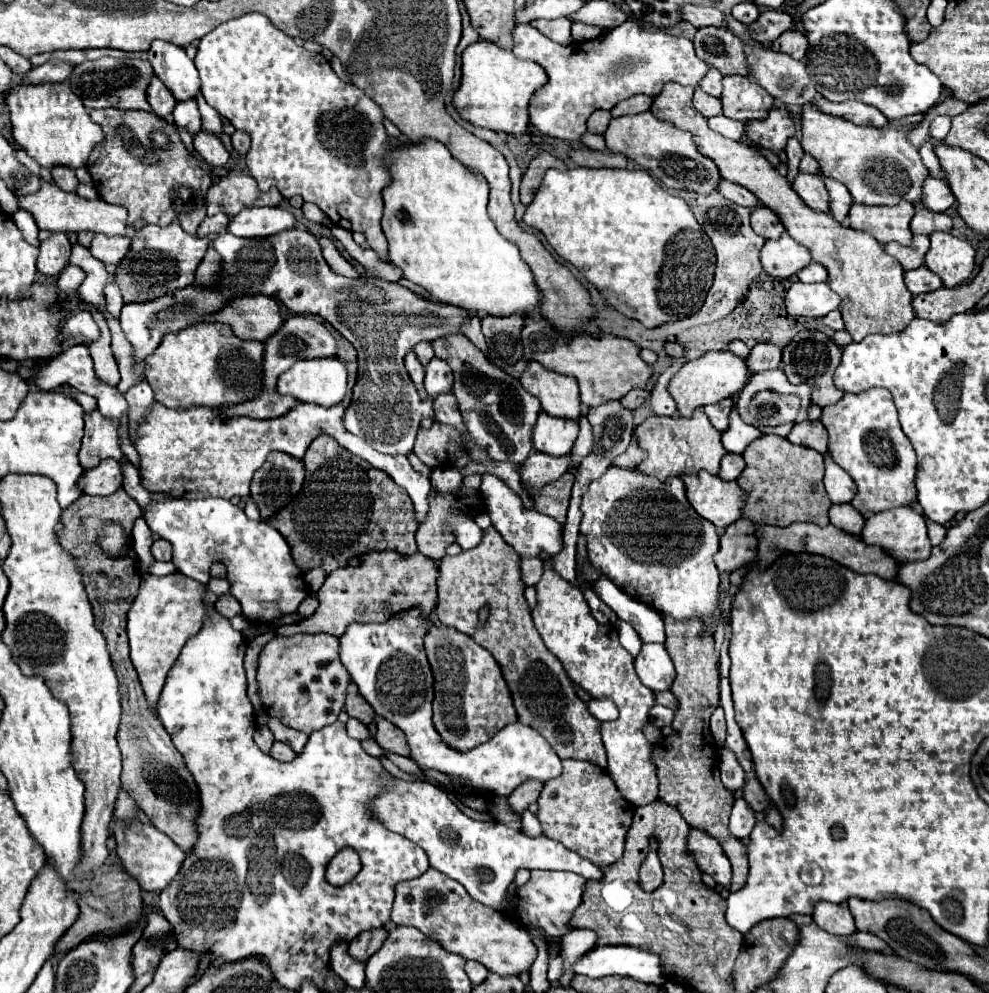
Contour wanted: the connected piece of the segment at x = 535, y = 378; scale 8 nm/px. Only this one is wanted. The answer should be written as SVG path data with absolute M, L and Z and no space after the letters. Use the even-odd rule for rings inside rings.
M528 362L520 376L522 386L540 400L542 410L558 418L580 418L580 394L576 378L546 370L540 362Z

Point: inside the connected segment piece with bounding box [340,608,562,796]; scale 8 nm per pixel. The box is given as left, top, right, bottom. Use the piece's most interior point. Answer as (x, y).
(387, 661)

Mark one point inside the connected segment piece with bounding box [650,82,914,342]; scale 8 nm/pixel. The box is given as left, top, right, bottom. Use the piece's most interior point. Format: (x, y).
(875, 299)

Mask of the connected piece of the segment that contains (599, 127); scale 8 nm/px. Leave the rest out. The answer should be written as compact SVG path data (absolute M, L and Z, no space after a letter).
M596 110L596 112L590 114L590 118L588 118L588 132L592 132L592 134L604 134L606 128L608 128L610 118L612 118L610 112L606 112L606 110Z

